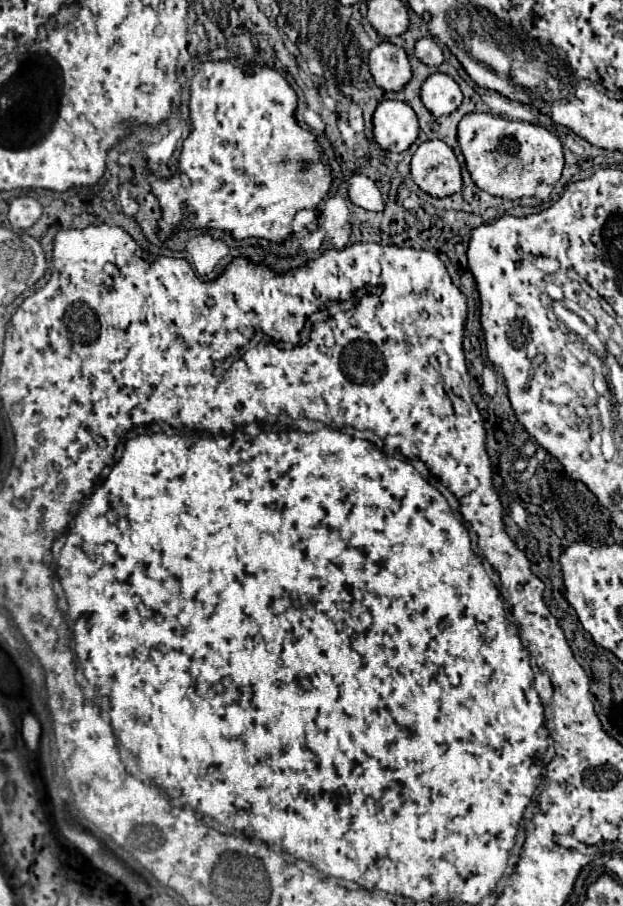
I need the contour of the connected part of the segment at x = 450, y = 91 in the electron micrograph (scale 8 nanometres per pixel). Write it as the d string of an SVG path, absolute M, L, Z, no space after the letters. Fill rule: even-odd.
M433 73L421 87L421 101L435 117L441 117L453 113L461 105L463 93L449 75Z

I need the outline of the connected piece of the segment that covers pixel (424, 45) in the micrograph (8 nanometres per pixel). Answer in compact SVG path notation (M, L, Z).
M423 37L415 43L415 57L429 67L439 67L443 63L441 47L431 37Z

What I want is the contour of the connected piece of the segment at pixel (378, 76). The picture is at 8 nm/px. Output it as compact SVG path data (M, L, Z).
M383 41L371 49L369 71L375 85L387 93L401 91L411 79L411 65L405 51L389 41Z

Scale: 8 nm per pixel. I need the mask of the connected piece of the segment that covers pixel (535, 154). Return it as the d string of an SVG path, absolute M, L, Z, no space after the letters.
M467 113L457 127L457 141L475 185L501 199L533 197L539 183L555 185L563 171L561 141L539 125L511 121L493 113Z

